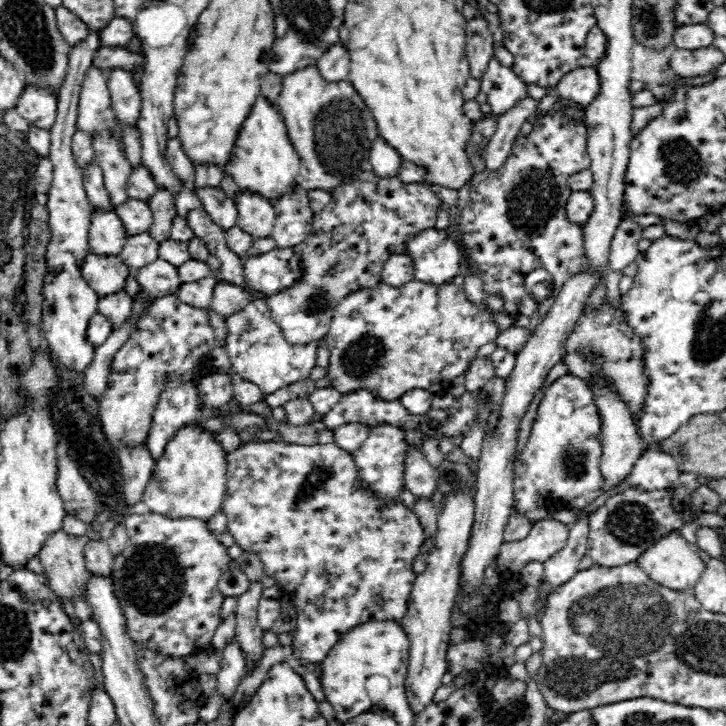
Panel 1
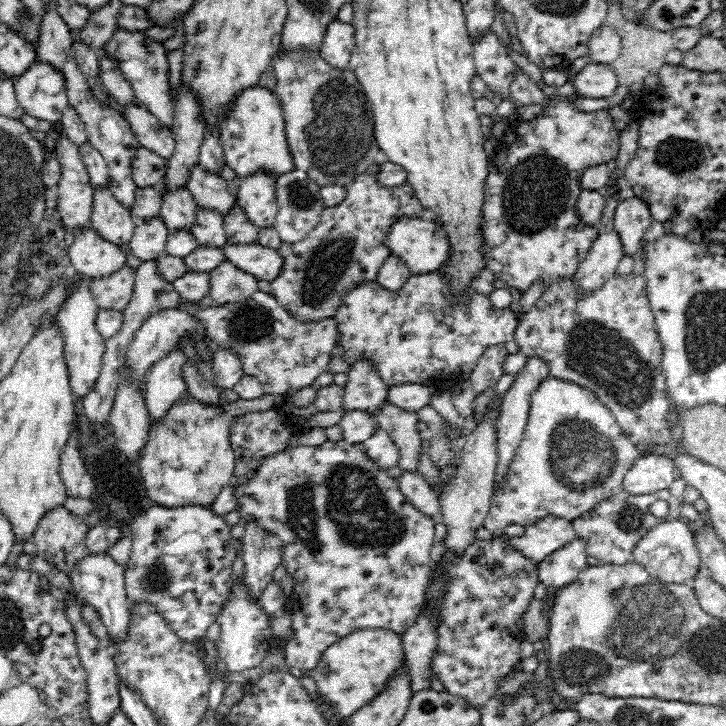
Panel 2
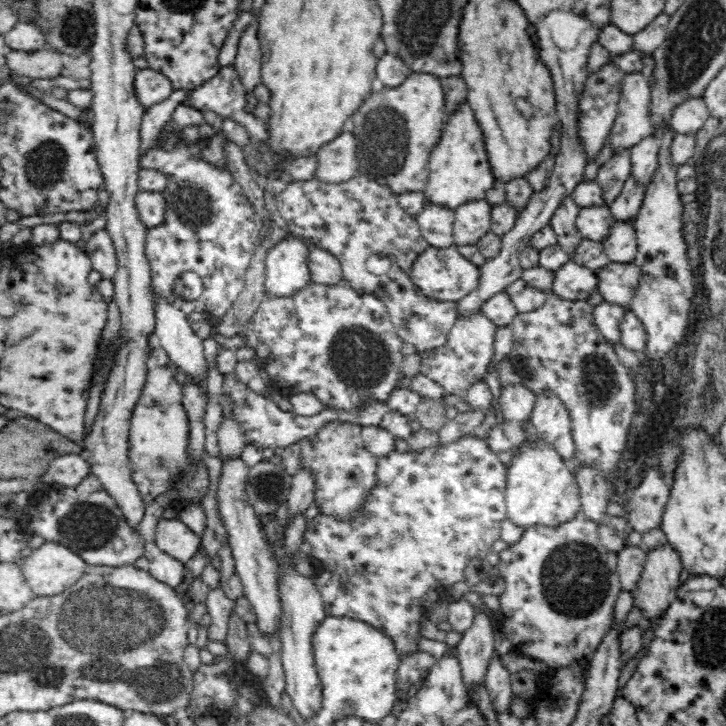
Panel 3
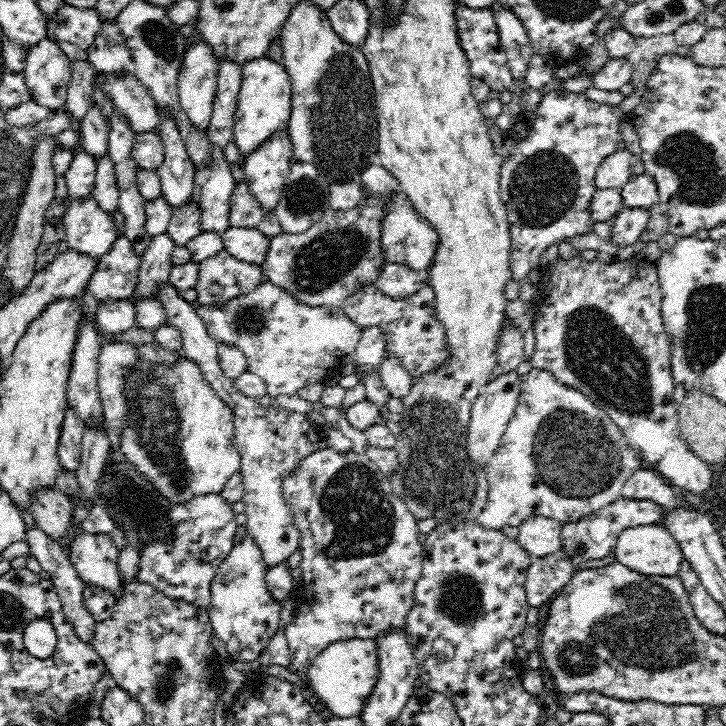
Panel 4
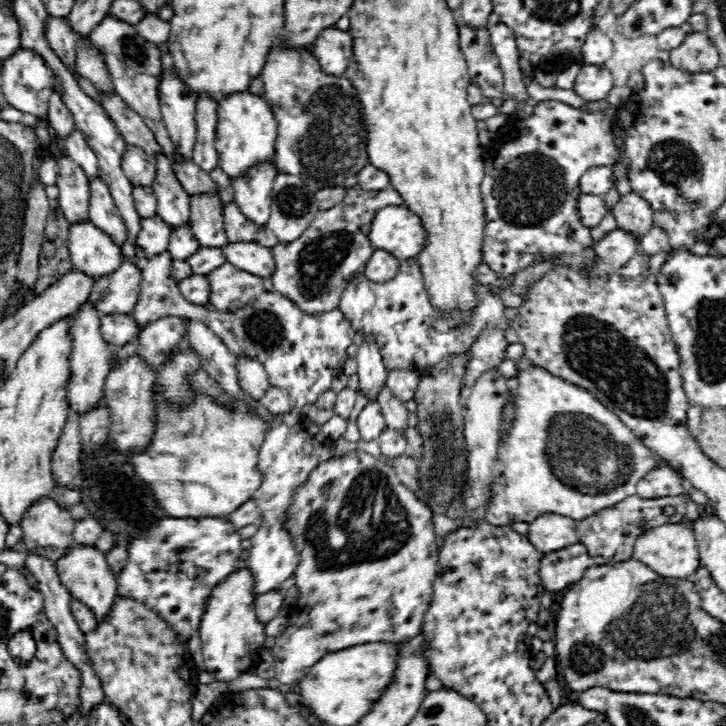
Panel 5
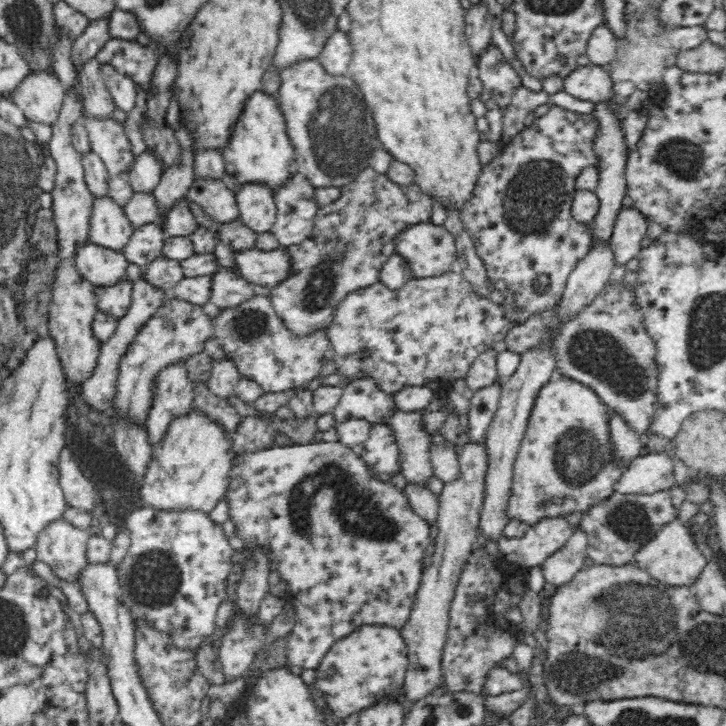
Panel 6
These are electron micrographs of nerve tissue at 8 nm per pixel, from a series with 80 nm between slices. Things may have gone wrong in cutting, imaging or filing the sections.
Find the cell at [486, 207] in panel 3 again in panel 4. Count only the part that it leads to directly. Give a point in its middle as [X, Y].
[266, 169]

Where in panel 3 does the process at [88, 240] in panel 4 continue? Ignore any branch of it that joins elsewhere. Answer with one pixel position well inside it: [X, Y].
[616, 281]

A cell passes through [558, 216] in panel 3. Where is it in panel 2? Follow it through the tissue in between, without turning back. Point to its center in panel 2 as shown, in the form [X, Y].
[188, 129]

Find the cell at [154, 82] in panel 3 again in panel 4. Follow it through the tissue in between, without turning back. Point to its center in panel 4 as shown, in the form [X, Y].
[617, 72]

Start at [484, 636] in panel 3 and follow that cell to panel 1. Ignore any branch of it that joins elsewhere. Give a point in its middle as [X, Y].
[249, 637]

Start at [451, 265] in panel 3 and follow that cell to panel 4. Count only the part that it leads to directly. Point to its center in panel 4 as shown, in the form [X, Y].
[246, 245]

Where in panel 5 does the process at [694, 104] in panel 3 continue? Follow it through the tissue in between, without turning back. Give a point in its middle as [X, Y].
[27, 84]

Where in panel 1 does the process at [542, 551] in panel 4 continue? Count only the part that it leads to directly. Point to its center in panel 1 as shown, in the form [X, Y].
[545, 538]

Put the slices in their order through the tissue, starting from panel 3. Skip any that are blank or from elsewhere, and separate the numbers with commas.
3, 1, 6, 2, 5, 4

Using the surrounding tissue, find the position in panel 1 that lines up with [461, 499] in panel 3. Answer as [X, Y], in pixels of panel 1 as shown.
[264, 499]

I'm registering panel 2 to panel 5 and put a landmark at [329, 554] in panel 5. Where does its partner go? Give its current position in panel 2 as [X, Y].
[320, 540]

